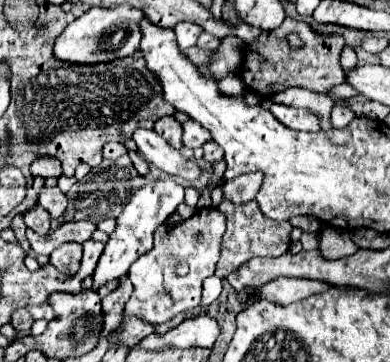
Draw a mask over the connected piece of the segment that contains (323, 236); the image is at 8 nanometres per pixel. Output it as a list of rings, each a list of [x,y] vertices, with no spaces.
[[[323,227],[319,231],[319,251],[325,259],[339,259],[355,253],[357,245],[351,241],[347,231]]]

